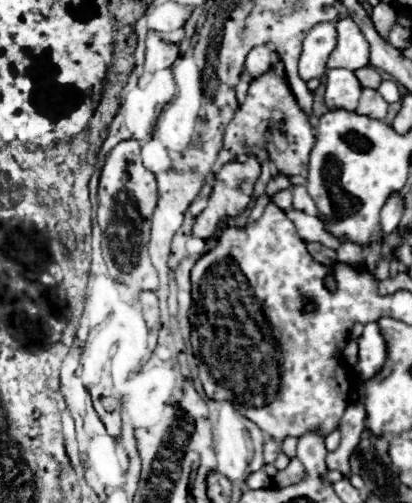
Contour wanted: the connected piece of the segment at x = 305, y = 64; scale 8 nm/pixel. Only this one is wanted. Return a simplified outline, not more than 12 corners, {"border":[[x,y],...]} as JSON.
{"border":[[319,22],[309,30],[299,58],[303,80],[321,78],[335,50],[337,28]]}

